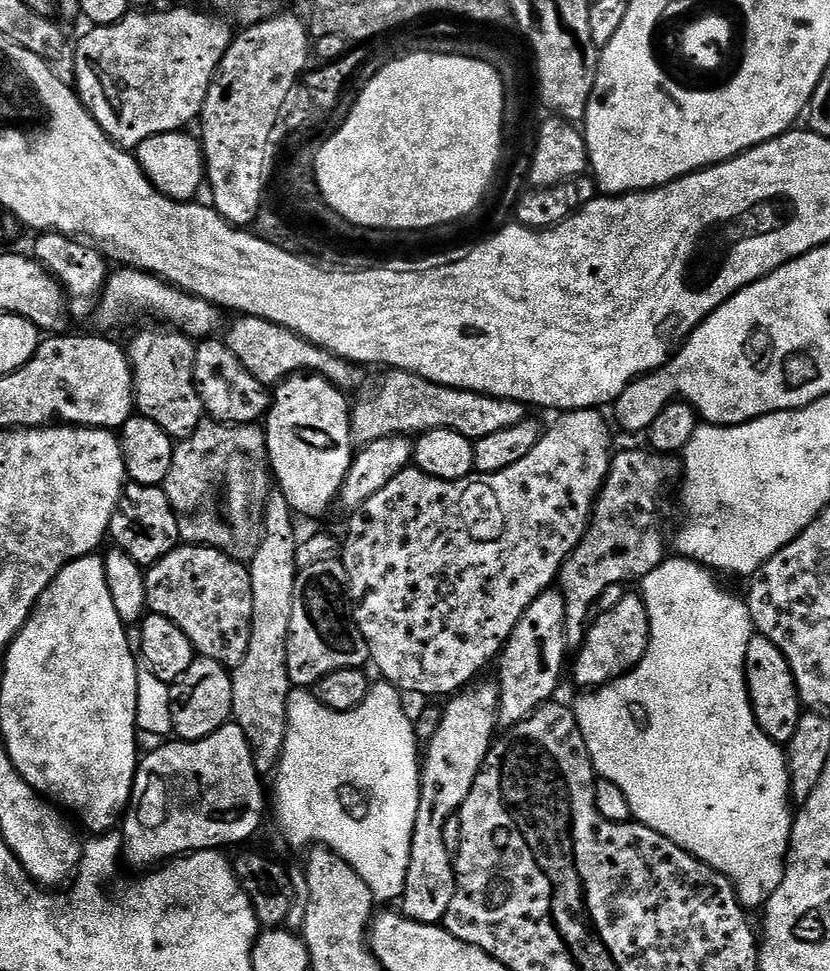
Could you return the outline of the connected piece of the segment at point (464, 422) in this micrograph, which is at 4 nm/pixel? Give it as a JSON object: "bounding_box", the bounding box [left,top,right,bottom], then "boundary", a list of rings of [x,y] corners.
{"bounding_box":[351,370,526,446],"boundary":[[[392,370],[387,375],[376,392],[366,393],[357,404],[355,401],[351,405],[352,438],[357,445],[363,446],[387,436],[429,432],[435,428],[449,428],[475,442],[486,438],[486,434],[517,425],[526,418],[525,405],[516,400],[503,400],[487,396],[485,392],[468,392],[465,388],[435,384],[413,372]]]}

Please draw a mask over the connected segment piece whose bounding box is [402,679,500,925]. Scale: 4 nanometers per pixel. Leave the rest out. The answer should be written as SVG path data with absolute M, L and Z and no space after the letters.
M483 680L453 695L445 703L449 704L443 705L438 730L426 744L426 755L420 770L418 818L414 822L410 866L406 870L402 897L403 915L420 924L439 925L447 917L450 902L454 902L454 856L447 850L442 830L445 829L446 818L459 813L460 807L464 805L466 794L470 794L470 786L474 786L474 778L478 778L480 773L482 758L492 749L497 735L500 686L499 683L492 681L491 684Z

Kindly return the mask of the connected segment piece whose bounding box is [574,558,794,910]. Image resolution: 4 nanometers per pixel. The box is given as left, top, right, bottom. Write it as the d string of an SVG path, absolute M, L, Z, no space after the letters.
M673 558L665 559L664 563L660 564L650 574L646 574L643 580L639 581L638 588L644 598L644 605L648 611L648 621L650 622L650 634L648 635L648 649L639 664L627 672L626 675L620 676L610 684L603 684L601 688L595 690L588 690L583 693L584 697L581 698L577 704L574 704L574 711L576 713L576 721L584 735L586 742L586 750L592 759L592 769L595 770L597 777L601 780L609 780L614 782L614 786L618 786L618 790L622 790L622 794L626 794L626 802L630 802L630 810L632 811L632 820L638 824L644 824L648 828L653 828L658 834L662 834L666 838L670 838L670 842L674 842L680 848L685 848L687 852L694 858L701 860L706 866L710 866L715 872L720 872L727 878L730 883L736 888L736 894L740 897L740 903L744 905L745 909L757 910L763 909L768 903L768 899L774 894L774 890L778 890L778 886L784 877L784 862L788 854L788 843L790 842L790 834L792 833L792 821L794 819L793 809L788 809L790 805L790 793L788 790L788 758L785 749L779 744L775 744L772 739L763 732L758 726L756 715L752 709L752 699L748 696L748 679L744 676L744 663L746 662L746 646L750 642L750 638L754 634L752 626L752 619L748 613L748 605L743 599L740 600L732 592L727 592L706 569L700 564L695 564L692 560L672 560Z

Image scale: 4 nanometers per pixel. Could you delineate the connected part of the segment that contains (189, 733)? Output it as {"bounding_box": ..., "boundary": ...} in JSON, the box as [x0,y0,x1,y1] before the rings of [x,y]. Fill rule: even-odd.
{"bounding_box":[170,658,234,742],"boundary":[[[210,658],[193,660],[190,670],[170,685],[170,718],[173,733],[182,742],[205,740],[232,720],[234,686],[232,672]],[[180,735],[180,736],[179,736]]]}

